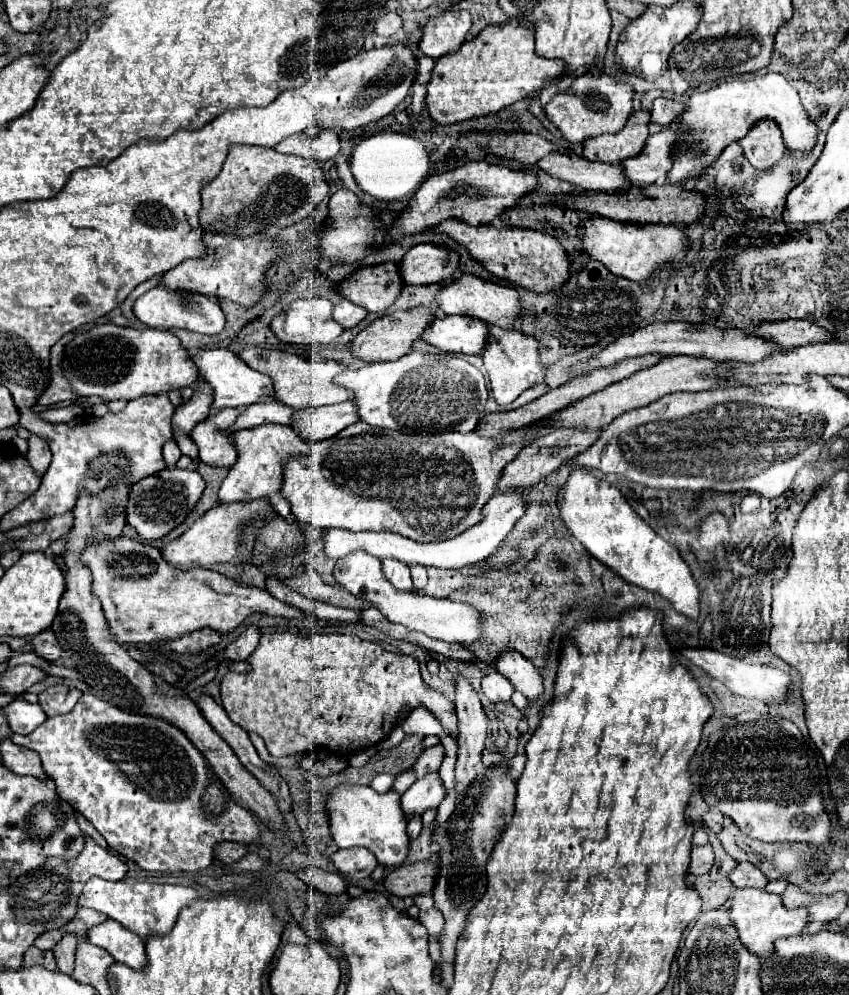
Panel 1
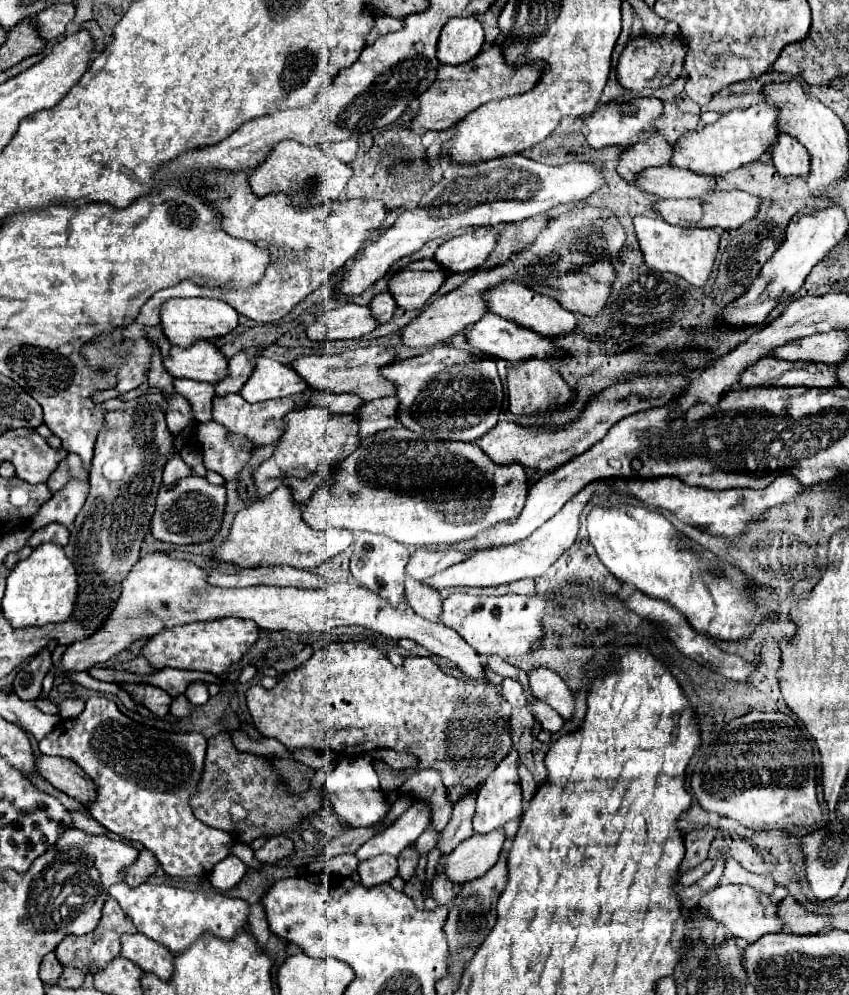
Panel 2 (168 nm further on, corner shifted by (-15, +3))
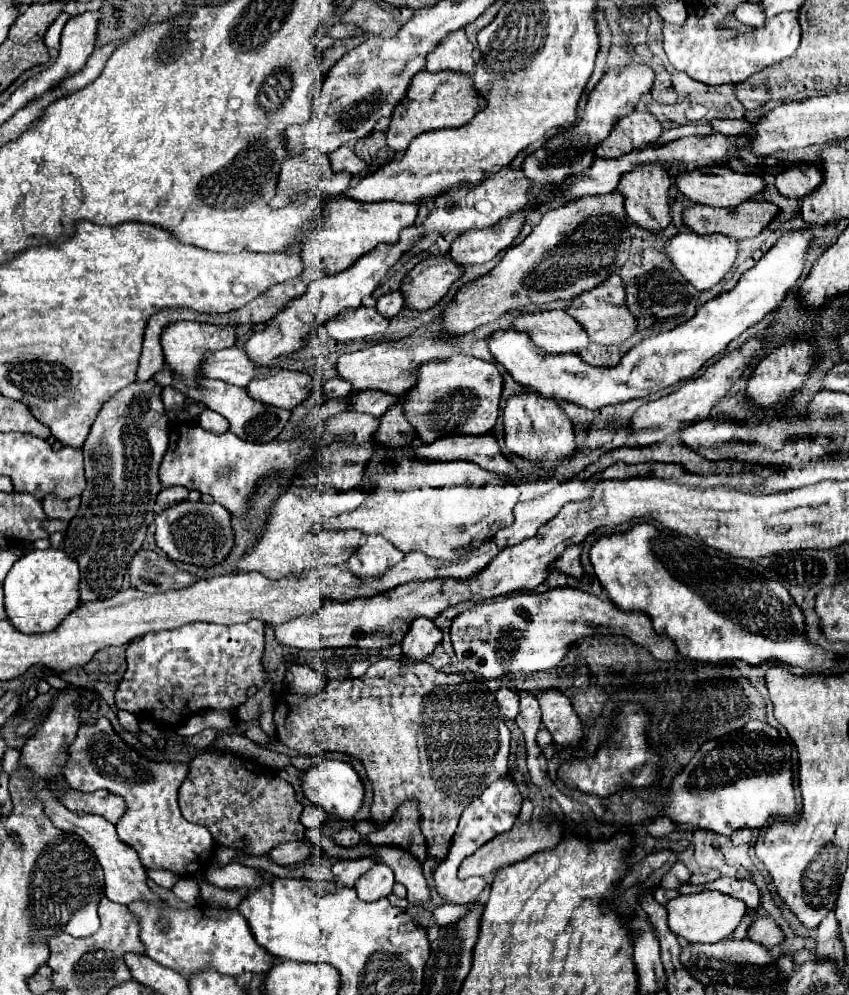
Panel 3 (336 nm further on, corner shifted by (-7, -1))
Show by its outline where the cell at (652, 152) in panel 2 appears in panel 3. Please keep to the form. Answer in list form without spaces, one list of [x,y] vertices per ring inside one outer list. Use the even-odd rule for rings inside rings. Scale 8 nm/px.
[[[650,163],[650,165],[638,165],[634,167],[628,175],[624,175],[622,183],[618,185],[618,191],[626,197],[626,213],[630,217],[630,221],[640,227],[646,229],[650,233],[660,233],[664,231],[670,221],[672,221],[672,197],[670,197],[670,175],[666,173],[666,169],[662,165]]]

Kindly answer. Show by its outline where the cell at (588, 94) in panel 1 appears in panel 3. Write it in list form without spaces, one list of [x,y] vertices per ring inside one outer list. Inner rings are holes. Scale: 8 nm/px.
[[[634,111],[622,117],[614,125],[610,137],[602,141],[600,147],[596,149],[596,157],[604,157],[604,159],[622,157],[634,149],[656,143],[660,135],[662,135],[662,127],[652,113]]]

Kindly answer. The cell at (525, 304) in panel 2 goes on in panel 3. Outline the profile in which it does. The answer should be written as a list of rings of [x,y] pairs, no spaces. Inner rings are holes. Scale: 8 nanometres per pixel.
[[[544,311],[544,313],[528,313],[520,315],[514,321],[518,331],[524,331],[536,347],[548,353],[580,353],[590,345],[588,333],[576,319],[572,319],[566,311]]]

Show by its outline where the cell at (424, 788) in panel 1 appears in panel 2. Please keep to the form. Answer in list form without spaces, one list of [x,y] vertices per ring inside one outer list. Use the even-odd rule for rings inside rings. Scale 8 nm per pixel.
[[[412,803],[412,807],[406,809],[392,827],[366,841],[356,851],[356,855],[360,861],[380,853],[398,855],[404,847],[414,843],[426,827],[428,827],[428,803]]]

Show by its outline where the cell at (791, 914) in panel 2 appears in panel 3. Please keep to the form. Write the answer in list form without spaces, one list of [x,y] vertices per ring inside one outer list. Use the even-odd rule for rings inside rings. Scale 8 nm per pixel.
[[[758,917],[750,927],[748,927],[748,939],[752,939],[754,943],[760,943],[768,949],[780,945],[780,941],[784,939],[782,929],[770,919],[770,917]]]

